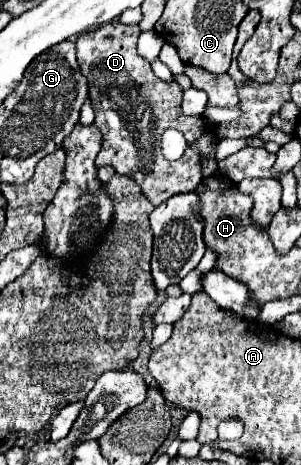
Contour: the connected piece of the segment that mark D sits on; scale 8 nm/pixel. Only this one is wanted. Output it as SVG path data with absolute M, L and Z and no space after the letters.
M114 19L90 33L78 35L76 51L80 71L88 79L96 125L102 133L102 149L96 157L96 165L112 165L116 173L132 177L146 199L152 205L160 205L176 193L194 191L202 181L200 153L186 149L178 161L164 159L160 153L162 133L168 127L178 127L190 145L196 137L206 133L206 119L182 115L182 89L178 83L164 83L154 75L150 63L136 51L138 37L138 25L122 25Z

